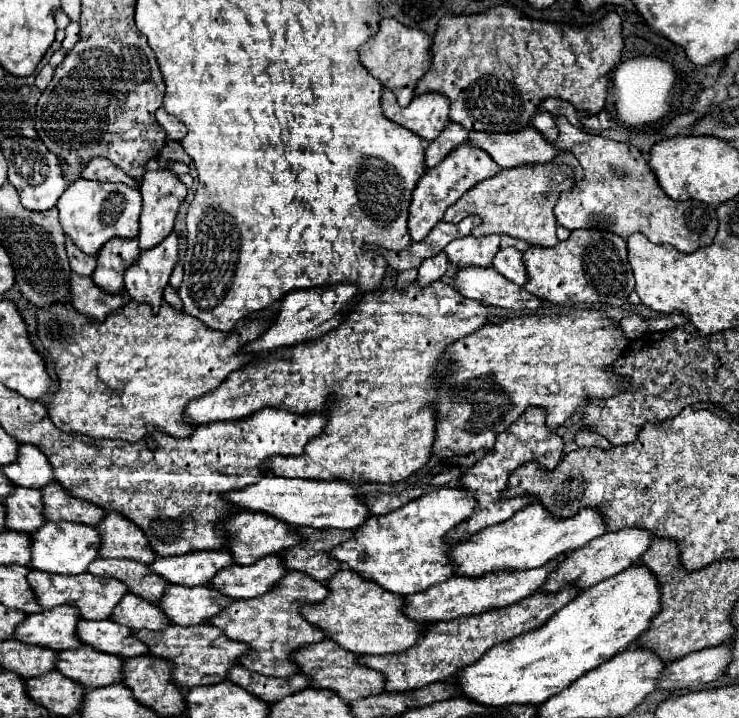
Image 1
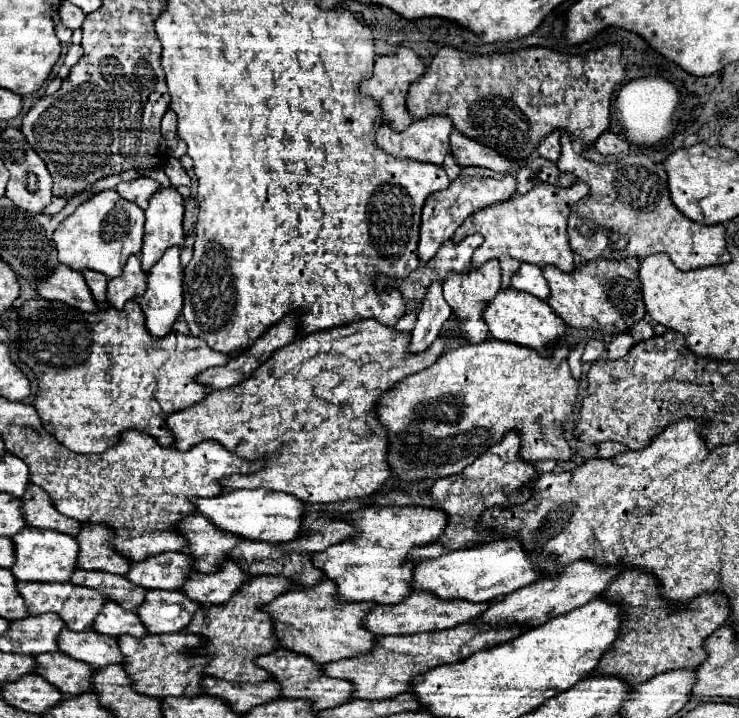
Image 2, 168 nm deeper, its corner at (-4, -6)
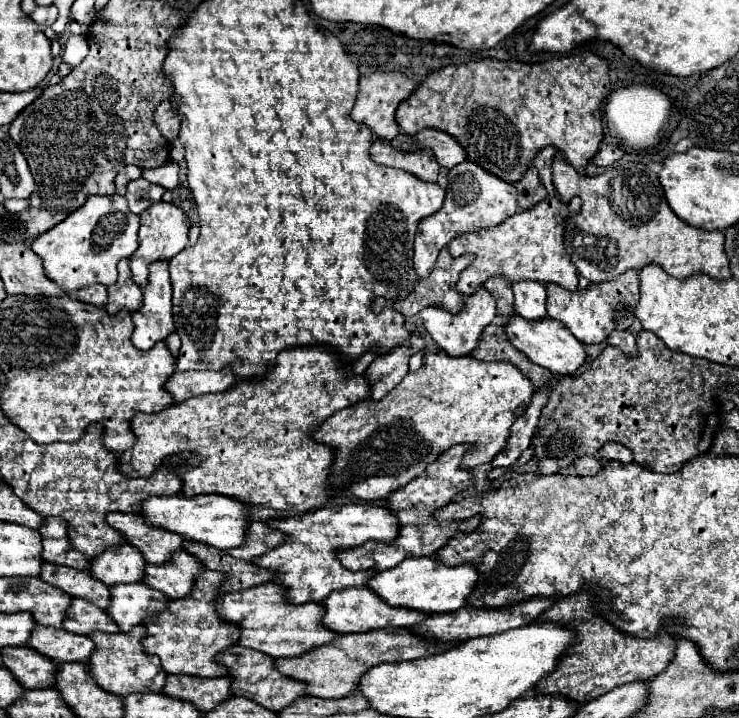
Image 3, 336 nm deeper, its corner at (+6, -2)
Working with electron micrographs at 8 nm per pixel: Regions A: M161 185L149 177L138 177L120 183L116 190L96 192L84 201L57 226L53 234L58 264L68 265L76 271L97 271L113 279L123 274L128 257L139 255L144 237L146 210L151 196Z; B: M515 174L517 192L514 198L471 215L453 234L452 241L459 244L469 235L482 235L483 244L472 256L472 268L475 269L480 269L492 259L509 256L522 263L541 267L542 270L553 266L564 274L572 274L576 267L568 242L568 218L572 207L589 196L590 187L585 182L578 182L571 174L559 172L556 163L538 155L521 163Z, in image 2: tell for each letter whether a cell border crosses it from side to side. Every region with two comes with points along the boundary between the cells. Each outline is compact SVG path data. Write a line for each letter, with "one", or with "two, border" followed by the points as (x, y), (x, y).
A: two, border (115, 190), (129, 201), (143, 210)
B: two, border (578, 182), (568, 187), (543, 182), (526, 193), (517, 192)

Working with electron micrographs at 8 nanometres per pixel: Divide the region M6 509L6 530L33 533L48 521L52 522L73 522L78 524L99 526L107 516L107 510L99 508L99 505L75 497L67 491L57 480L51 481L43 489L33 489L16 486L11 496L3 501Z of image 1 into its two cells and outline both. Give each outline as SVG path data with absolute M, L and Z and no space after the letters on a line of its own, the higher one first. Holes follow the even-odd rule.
M57 480L51 481L40 490L43 504L46 505L47 522L66 521L97 527L108 514L107 510L99 508L99 505L75 497Z
M16 486L3 501L6 509L6 530L33 533L46 524L46 505L41 490Z

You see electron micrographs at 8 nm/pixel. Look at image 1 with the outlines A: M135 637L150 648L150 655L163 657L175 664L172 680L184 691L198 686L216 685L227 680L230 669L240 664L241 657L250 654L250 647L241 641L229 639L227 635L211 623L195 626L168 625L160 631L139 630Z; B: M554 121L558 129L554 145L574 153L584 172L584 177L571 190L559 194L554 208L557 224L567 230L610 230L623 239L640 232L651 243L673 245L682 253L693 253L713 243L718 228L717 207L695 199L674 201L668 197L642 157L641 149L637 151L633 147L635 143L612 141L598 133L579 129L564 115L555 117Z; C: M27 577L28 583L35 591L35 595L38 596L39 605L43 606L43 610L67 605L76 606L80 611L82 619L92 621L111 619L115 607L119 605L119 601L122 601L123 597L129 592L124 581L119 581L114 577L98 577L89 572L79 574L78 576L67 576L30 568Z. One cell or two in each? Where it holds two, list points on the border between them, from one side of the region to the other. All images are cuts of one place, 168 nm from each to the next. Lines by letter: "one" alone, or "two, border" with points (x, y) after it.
A: one
B: one
C: one

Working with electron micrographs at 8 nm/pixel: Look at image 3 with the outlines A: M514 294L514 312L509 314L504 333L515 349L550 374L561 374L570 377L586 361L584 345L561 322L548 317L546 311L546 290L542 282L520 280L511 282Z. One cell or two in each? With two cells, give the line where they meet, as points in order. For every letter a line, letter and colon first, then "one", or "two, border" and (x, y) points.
A: two, border (514, 312), (531, 321), (547, 316)

